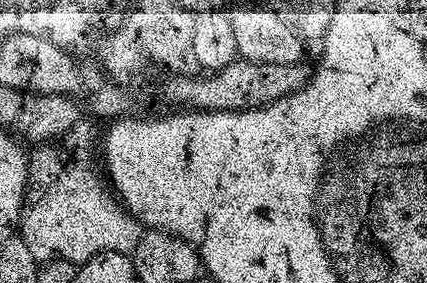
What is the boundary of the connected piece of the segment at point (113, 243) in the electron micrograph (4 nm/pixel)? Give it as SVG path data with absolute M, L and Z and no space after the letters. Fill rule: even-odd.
M52 153L48 157L48 162L36 160L31 164L29 170L29 185L25 194L25 204L21 209L21 217L18 222L18 230L22 237L20 237L21 242L30 248L30 253L34 255L37 262L46 263L56 258L61 260L68 260L75 265L81 265L88 262L94 255L117 251L119 253L133 254L136 250L138 243L140 242L141 235L144 232L143 225L133 214L129 213L122 205L121 202L115 197L107 178L101 173L101 175L96 171L95 167L84 157L78 159L70 159L67 161L64 157L58 157L56 154Z

